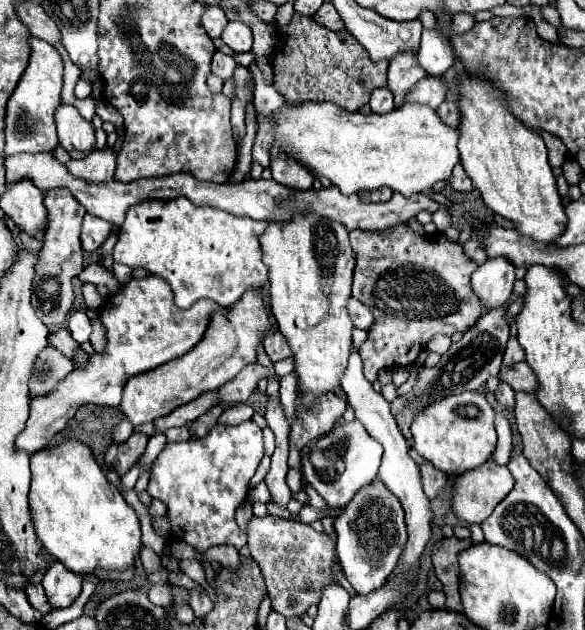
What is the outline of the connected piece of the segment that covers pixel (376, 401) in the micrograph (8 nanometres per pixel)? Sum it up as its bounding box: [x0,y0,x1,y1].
[341,352,431,574]

